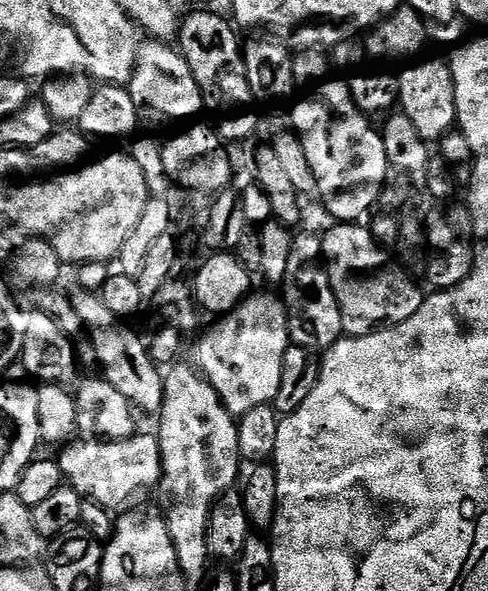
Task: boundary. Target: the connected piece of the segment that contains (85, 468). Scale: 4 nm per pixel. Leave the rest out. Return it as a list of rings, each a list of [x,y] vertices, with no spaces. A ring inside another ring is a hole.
[[[135,433],[133,438],[122,442],[109,440],[71,441],[61,447],[56,460],[62,469],[62,477],[74,487],[83,499],[105,506],[111,512],[118,512],[125,502],[130,502],[134,494],[150,490],[162,482],[162,453],[157,437],[153,433]]]

